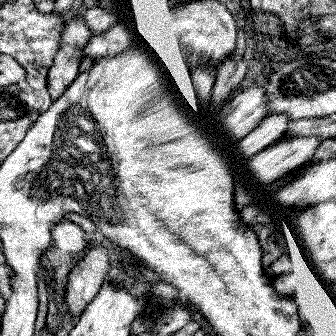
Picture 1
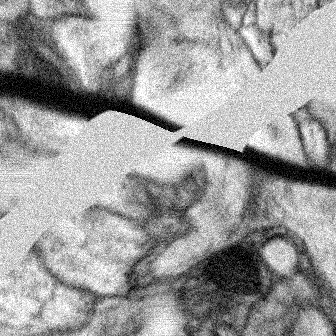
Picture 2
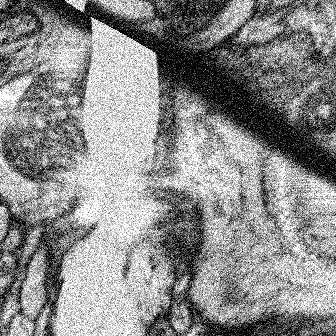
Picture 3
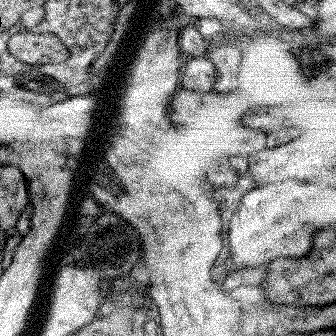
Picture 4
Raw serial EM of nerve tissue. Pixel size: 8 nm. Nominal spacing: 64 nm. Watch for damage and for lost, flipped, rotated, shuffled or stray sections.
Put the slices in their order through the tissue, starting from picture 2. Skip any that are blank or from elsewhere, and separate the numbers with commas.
2, 4, 1, 3

